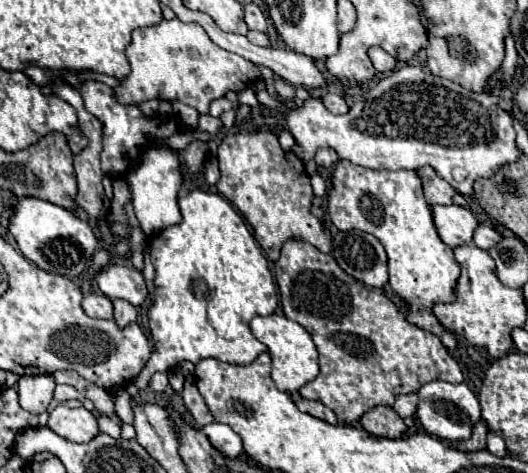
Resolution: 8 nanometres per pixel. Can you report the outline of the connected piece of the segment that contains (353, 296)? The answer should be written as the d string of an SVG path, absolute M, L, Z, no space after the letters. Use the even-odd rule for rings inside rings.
M288 239L282 245L280 259L274 263L274 275L280 287L284 315L300 323L314 337L314 345L320 355L320 373L314 381L300 389L300 395L324 403L336 413L340 423L356 423L360 415L372 407L392 405L396 393L416 393L424 383L434 379L462 383L458 363L448 355L436 333L410 323L396 303L392 303L382 291L372 291L354 277L346 275L332 255L320 253L314 245L302 239Z

